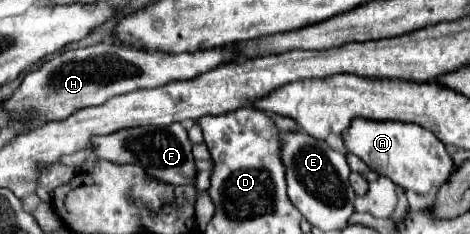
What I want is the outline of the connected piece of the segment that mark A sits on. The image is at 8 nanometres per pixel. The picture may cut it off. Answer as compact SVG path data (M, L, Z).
M356 118L342 138L348 152L362 158L372 170L388 176L404 190L428 194L434 186L442 186L454 172L454 160L448 154L446 146L436 138L436 134L432 134L432 130L416 124L370 122L364 118Z

